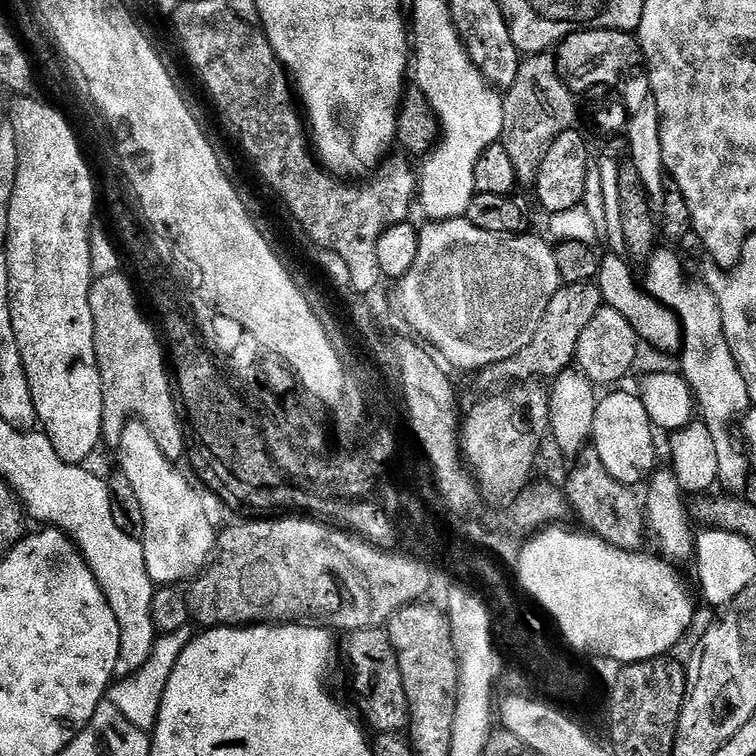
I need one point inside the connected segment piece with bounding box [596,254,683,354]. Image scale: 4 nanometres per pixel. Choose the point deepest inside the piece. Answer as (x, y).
(652, 321)

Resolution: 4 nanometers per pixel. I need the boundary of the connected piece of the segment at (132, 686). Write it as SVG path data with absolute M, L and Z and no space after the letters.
M187 629L159 635L144 665L135 673L121 677L113 683L103 701L99 703L97 711L101 713L100 722L103 722L101 725L128 736L137 731L145 732L145 734L151 733L156 726L156 716L160 712L161 698L165 692L166 683L169 682L170 674L173 673L182 650L186 648L190 640L191 635Z

